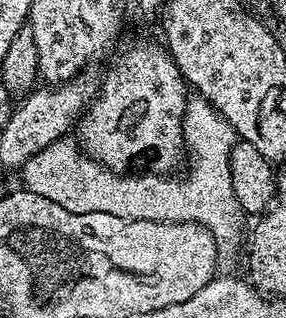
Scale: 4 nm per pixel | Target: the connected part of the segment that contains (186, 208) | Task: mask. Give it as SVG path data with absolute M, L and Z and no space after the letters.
M193 98L185 105L185 146L189 164L189 176L176 180L173 174L122 174L112 172L110 168L103 168L100 164L90 160L76 147L68 148L64 139L56 140L42 152L30 157L21 165L19 175L24 191L43 194L43 198L51 198L51 202L59 202L63 210L71 210L75 214L107 214L118 216L124 220L158 220L159 222L191 222L202 224L213 235L217 243L218 253L233 252L237 247L242 247L241 219L243 213L237 207L237 199L231 186L231 170L229 169L229 155L235 143L233 127L218 114L206 100Z

